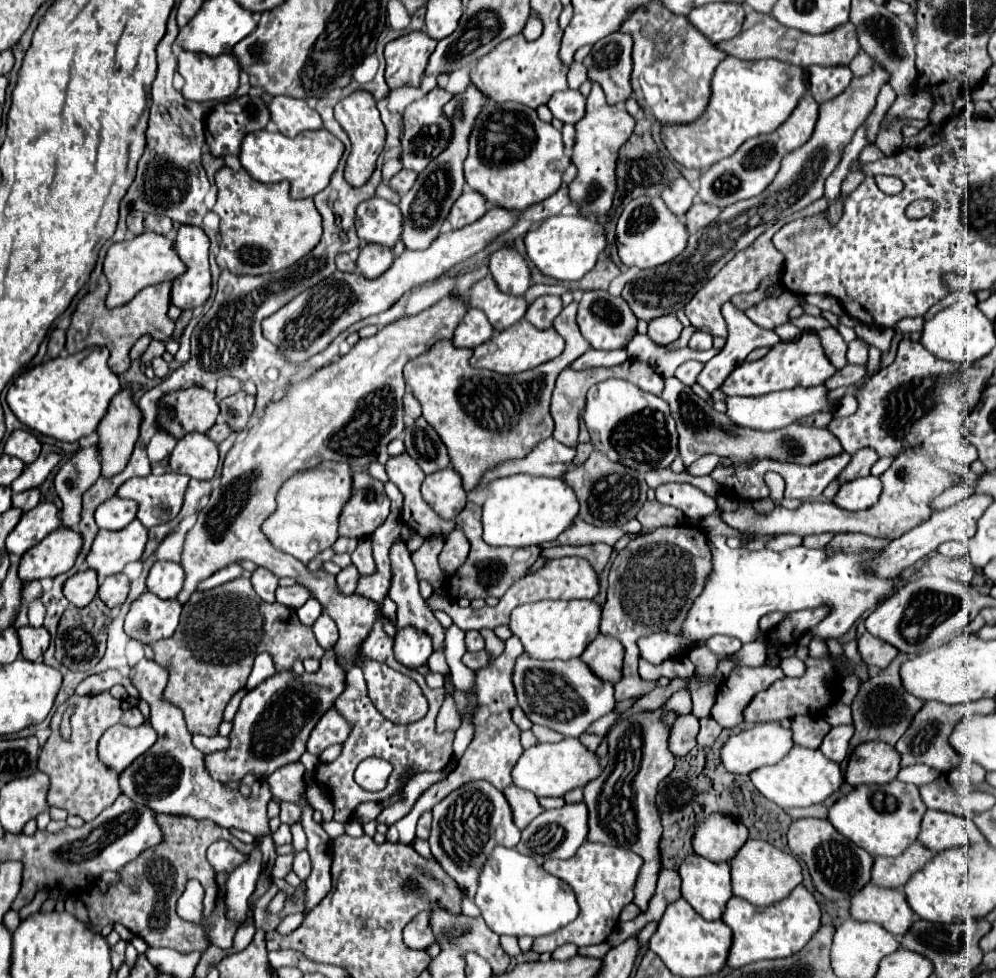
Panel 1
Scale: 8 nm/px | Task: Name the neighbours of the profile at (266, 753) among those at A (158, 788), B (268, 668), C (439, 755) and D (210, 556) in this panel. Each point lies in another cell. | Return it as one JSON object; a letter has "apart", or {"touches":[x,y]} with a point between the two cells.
{"A":{"touches":[209,772]},"B":{"touches":[262,681]},"C":{"touches":[343,690]},"D":{"touches":[339,659]}}

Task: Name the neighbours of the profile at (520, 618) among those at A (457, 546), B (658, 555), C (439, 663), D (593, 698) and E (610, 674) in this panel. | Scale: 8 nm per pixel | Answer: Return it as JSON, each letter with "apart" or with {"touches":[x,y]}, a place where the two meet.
{"A":"apart","B":{"touches":[599,620]},"C":"apart","D":{"touches":[550,659]},"E":{"touches":[589,643]}}

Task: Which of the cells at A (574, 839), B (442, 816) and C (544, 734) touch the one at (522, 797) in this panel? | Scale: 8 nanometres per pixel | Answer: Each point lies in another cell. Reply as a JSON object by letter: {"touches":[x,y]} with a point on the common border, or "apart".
{"A":{"touches":[532,821]},"B":{"touches":[511,811]},"C":"apart"}

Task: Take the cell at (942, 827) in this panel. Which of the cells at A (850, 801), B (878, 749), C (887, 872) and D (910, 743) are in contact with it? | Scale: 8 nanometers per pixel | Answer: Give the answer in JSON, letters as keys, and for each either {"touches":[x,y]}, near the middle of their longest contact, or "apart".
{"A":{"touches":[920,824]},"B":"apart","C":{"touches":[925,846]},"D":"apart"}

